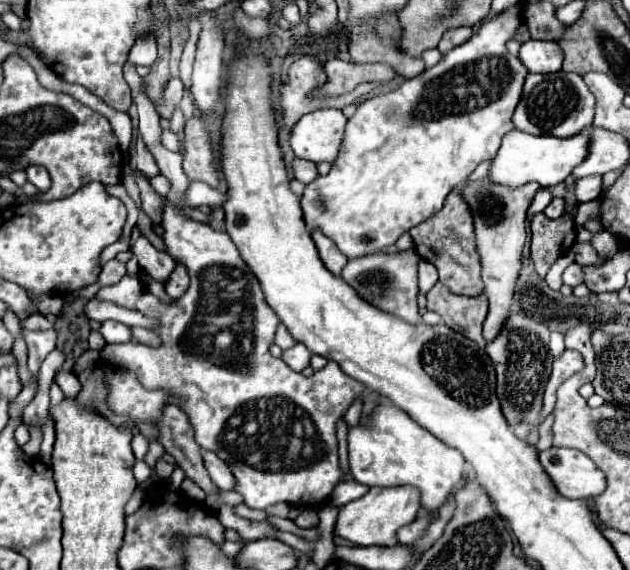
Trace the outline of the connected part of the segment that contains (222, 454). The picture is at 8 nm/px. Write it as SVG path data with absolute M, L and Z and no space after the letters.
M124 64L124 80L130 84L132 100L138 108L138 130L160 174L172 182L170 204L162 214L162 240L166 252L188 268L190 286L182 298L172 302L162 302L132 276L124 276L114 286L100 288L96 300L114 302L154 318L158 322L154 332L162 340L156 348L130 344L104 346L100 360L134 370L146 390L166 390L168 402L186 412L196 442L228 464L236 480L234 490L242 494L248 508L266 510L278 502L292 506L320 504L312 500L326 500L342 480L336 422L366 388L346 376L333 360L310 378L304 378L270 354L268 348L274 340L278 316L266 304L258 278L226 232L216 232L204 222L182 216L180 202L190 184L182 172L182 154L164 148L160 116L132 64Z

